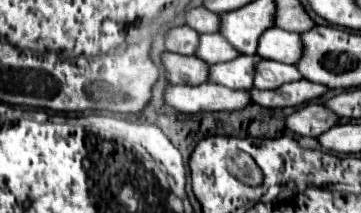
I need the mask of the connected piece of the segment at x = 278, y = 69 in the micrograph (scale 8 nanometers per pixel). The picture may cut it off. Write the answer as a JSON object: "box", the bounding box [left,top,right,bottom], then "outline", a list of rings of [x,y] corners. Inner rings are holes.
{"box":[254,60,304,90],"outline":[[[262,60],[256,66],[256,76],[254,76],[254,86],[258,90],[276,90],[282,84],[302,80],[304,76],[296,72],[296,66],[274,62],[274,60]]]}

